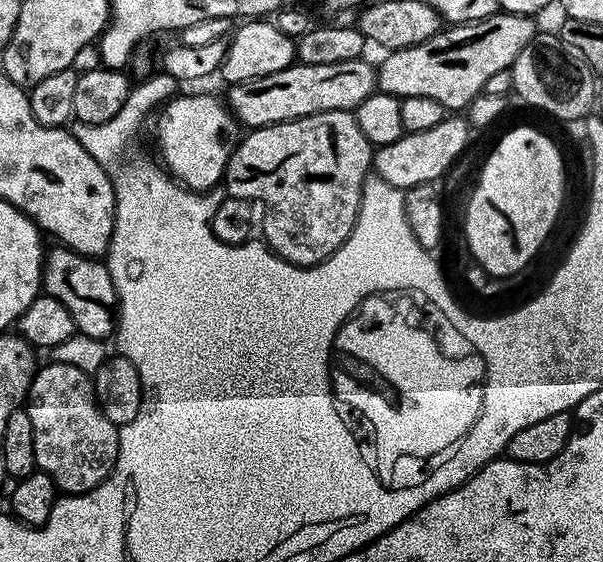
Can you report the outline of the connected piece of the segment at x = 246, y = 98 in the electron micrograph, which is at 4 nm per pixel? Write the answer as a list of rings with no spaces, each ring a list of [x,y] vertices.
[[[366,58],[355,60],[337,61],[336,64],[311,65],[296,61],[290,67],[281,69],[277,73],[269,73],[265,77],[250,79],[244,83],[232,83],[226,88],[226,106],[230,114],[235,115],[244,123],[244,128],[254,129],[268,127],[274,123],[284,123],[290,119],[300,119],[316,115],[322,111],[351,111],[365,101],[365,97],[374,95],[377,90],[377,71],[374,66],[366,63]]]

